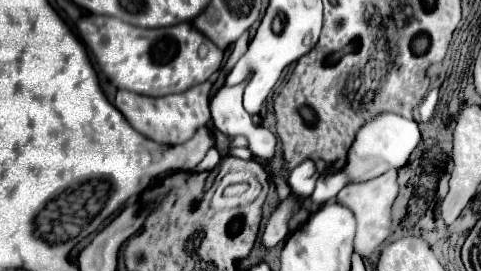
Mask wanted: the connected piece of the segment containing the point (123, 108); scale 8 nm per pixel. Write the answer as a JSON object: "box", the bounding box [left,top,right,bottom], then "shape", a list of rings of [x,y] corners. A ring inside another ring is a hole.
{"box":[115,81,211,145],"shape":[[[209,81],[195,85],[185,93],[165,95],[165,97],[147,97],[147,95],[133,95],[133,91],[117,91],[115,107],[145,137],[159,141],[159,143],[167,143],[167,145],[179,145],[191,139],[197,133],[197,129],[203,127],[211,119],[207,111],[209,93],[211,93]]]}

